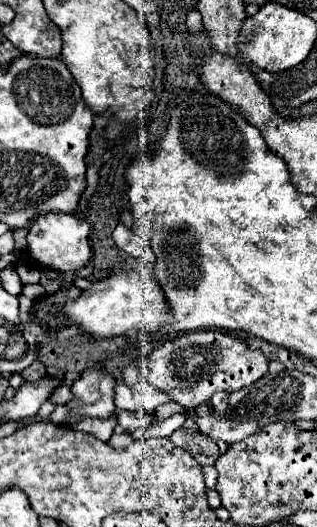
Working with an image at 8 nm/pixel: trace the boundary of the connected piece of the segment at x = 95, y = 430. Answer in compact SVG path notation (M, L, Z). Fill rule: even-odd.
M84 418L82 422L74 424L74 430L82 430L88 432L92 436L96 436L102 442L108 442L112 436L112 430L116 426L116 418L108 418L108 420L94 420L94 418Z

